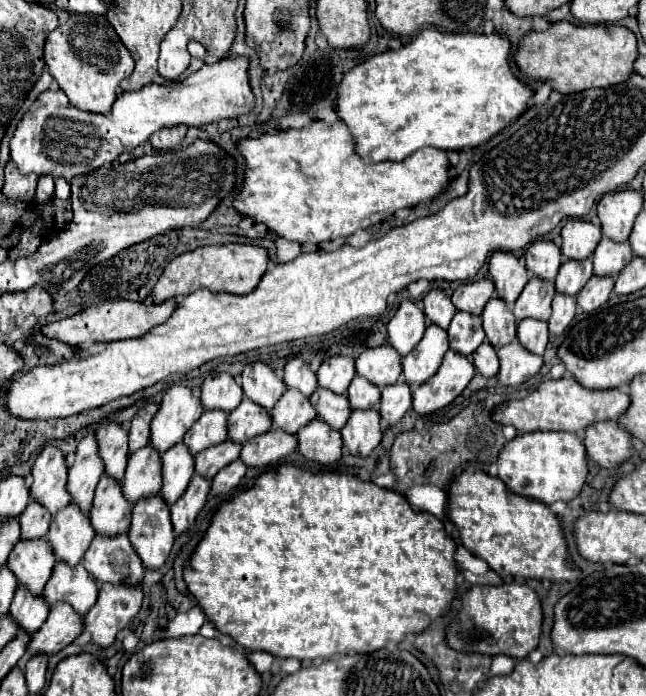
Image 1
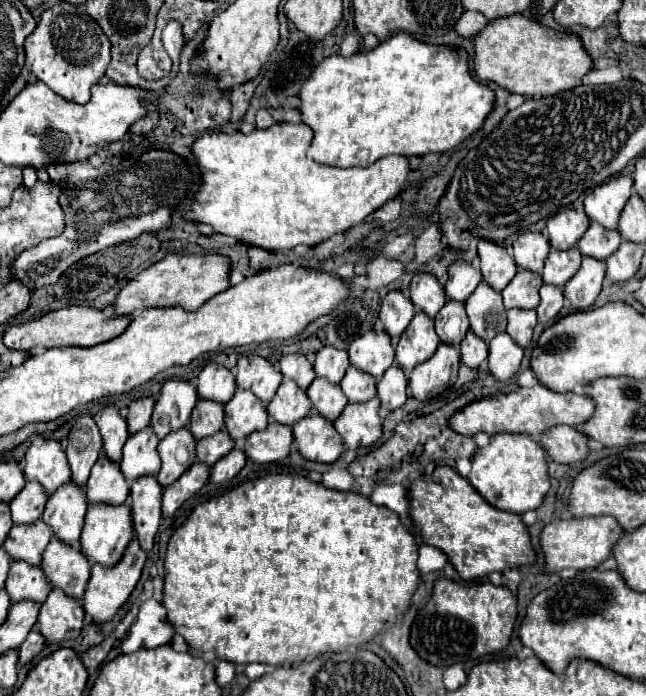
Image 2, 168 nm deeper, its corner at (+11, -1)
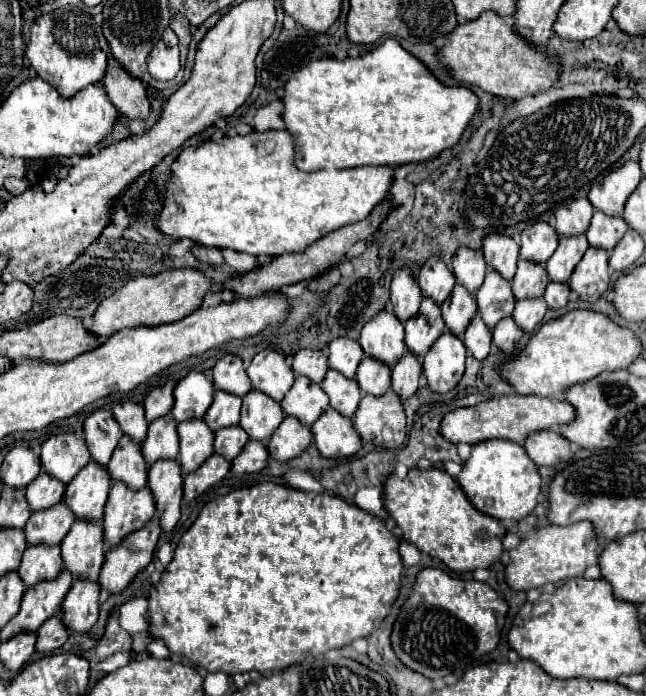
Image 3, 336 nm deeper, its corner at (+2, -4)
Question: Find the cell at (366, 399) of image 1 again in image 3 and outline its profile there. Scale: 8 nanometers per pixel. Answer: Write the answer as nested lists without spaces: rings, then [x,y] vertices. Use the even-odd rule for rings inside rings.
[[[363,357],[363,361],[359,363],[357,369],[357,383],[365,393],[371,395],[383,395],[389,391],[391,381],[389,381],[389,371],[385,369],[385,365],[381,365],[381,361],[373,361],[371,357]]]

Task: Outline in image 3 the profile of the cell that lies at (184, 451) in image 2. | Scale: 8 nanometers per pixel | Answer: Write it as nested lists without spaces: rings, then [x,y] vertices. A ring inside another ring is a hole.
[[[203,419],[179,423],[179,463],[183,473],[195,471],[213,453],[213,431]]]

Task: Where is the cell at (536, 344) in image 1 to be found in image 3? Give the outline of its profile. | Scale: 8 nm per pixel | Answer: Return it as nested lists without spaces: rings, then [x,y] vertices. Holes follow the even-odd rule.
[[[521,299],[521,301],[515,301],[513,319],[523,331],[531,333],[541,323],[545,311],[547,311],[547,305],[543,299]]]

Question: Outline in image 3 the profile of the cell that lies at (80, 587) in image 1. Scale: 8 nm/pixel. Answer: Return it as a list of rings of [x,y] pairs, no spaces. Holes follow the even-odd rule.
[[[75,521],[61,541],[61,557],[63,567],[69,569],[73,577],[97,581],[105,559],[101,521]]]

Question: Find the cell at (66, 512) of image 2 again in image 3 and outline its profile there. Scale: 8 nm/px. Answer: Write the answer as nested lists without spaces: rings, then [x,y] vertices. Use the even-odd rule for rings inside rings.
[[[89,461],[77,477],[67,485],[65,501],[73,509],[73,513],[81,519],[101,519],[103,507],[107,503],[111,489],[109,473],[105,473],[103,465],[97,465],[97,461]]]

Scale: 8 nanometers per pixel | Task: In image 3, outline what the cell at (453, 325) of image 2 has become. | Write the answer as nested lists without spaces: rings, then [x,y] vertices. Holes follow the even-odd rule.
[[[455,285],[453,293],[449,295],[449,299],[445,299],[441,303],[441,311],[443,311],[443,321],[445,321],[447,329],[453,335],[461,337],[465,333],[469,321],[477,313],[475,295],[473,293],[465,293],[465,289],[461,289],[461,285]]]

